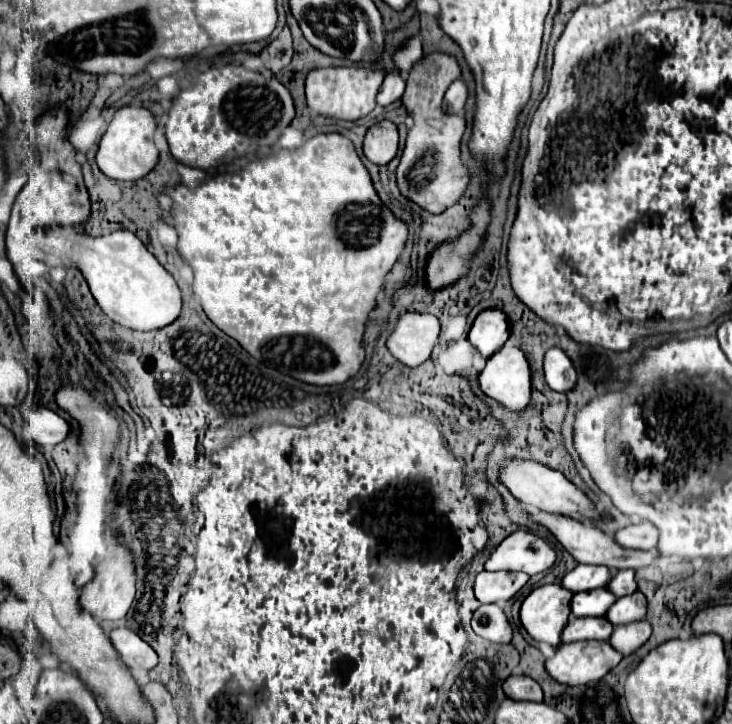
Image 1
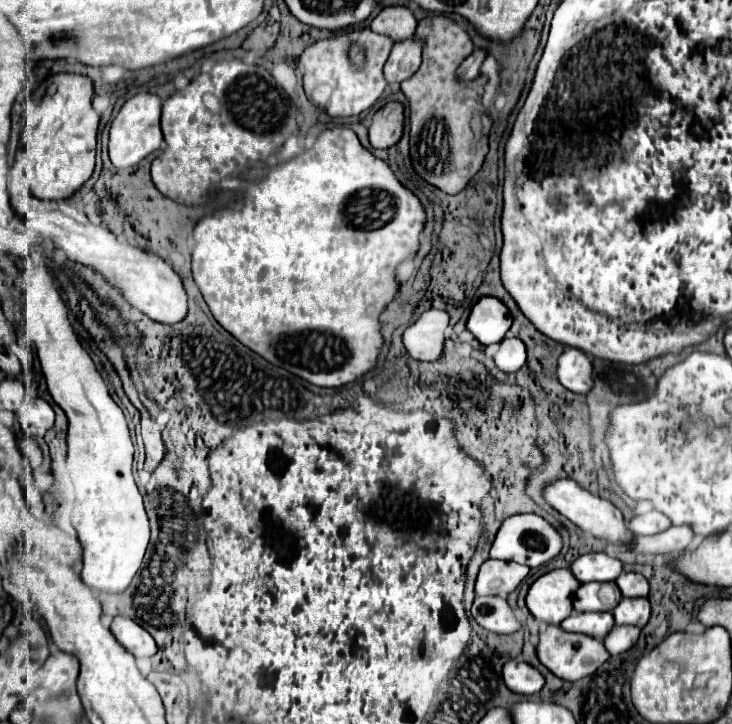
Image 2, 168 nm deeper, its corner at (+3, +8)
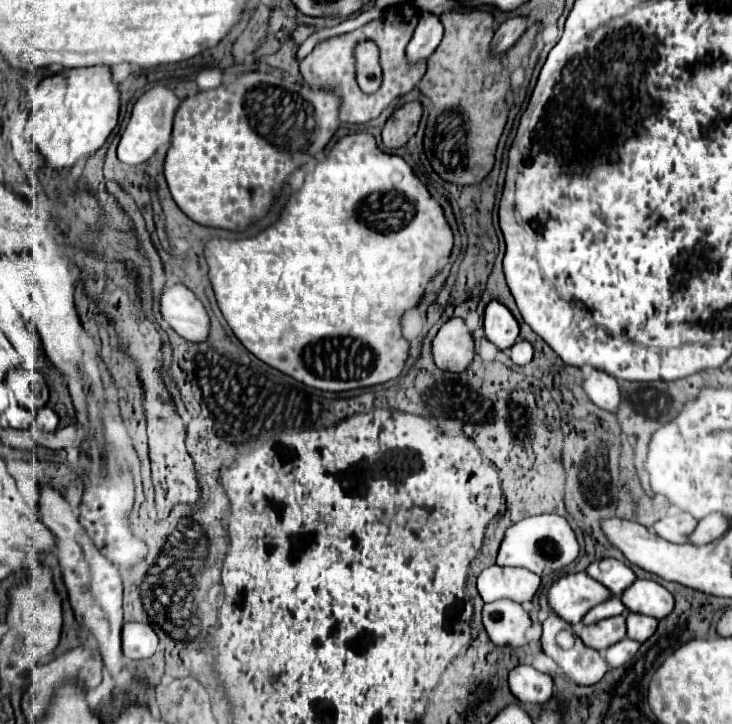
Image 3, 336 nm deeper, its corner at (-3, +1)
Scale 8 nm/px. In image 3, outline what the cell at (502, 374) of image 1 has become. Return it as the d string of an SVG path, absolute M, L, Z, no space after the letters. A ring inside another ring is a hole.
M516 341L510 347L510 357L516 365L526 365L532 361L532 345L528 341Z

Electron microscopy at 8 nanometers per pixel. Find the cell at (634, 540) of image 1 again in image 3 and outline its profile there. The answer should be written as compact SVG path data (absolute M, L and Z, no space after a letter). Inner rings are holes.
M682 513L682 515L660 519L654 525L654 531L670 543L690 543L690 531L694 531L696 525L698 521L690 513Z

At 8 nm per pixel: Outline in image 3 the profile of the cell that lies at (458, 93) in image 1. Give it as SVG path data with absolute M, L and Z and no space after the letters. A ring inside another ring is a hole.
M524 15L506 19L506 21L498 27L498 31L496 31L494 39L492 39L492 49L494 49L496 53L508 51L508 49L520 39L520 35L526 31L526 27L528 27L528 19L526 19Z

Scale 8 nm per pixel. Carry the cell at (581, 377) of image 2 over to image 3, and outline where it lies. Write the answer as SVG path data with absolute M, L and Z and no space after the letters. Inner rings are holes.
M590 371L584 379L584 391L586 395L600 407L610 413L618 411L620 403L620 385L614 377L610 377L604 371Z

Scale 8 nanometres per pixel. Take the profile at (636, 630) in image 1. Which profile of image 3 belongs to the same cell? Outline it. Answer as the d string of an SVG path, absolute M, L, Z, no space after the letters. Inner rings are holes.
M624 637L624 639L618 641L616 645L608 647L604 657L606 657L606 661L608 661L610 667L622 667L624 663L628 663L628 661L636 655L638 649L640 649L640 643L638 643L638 641L632 641L632 639Z

